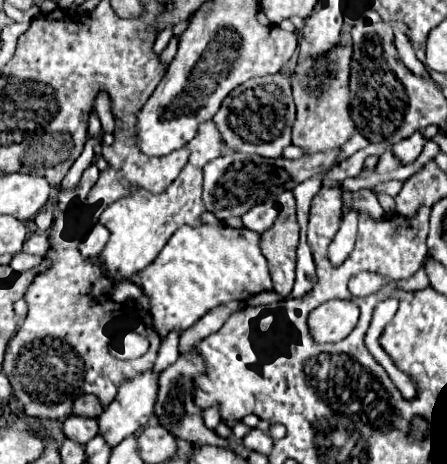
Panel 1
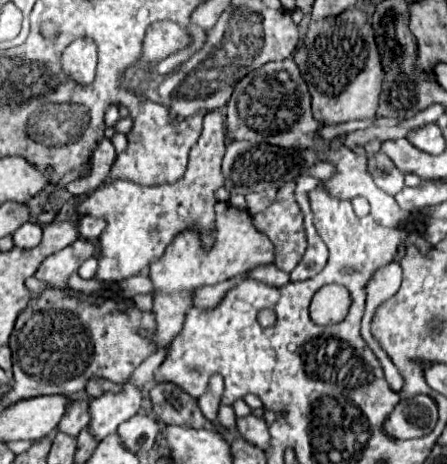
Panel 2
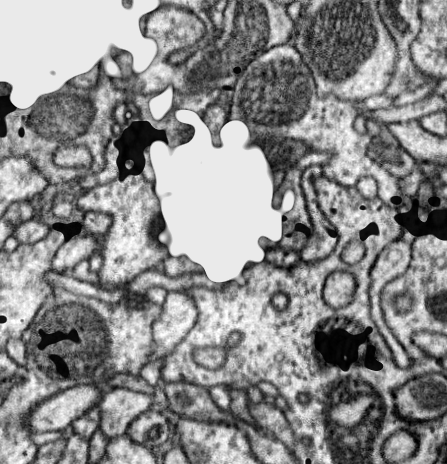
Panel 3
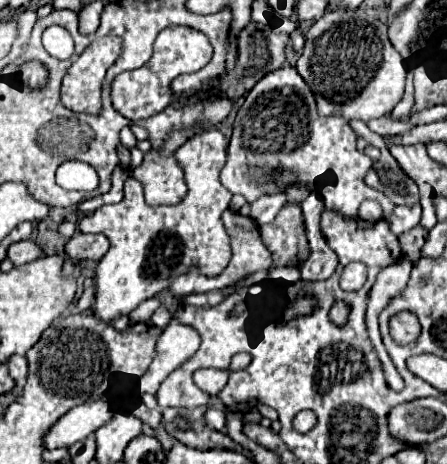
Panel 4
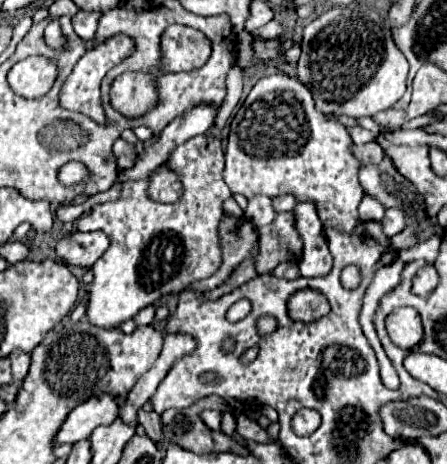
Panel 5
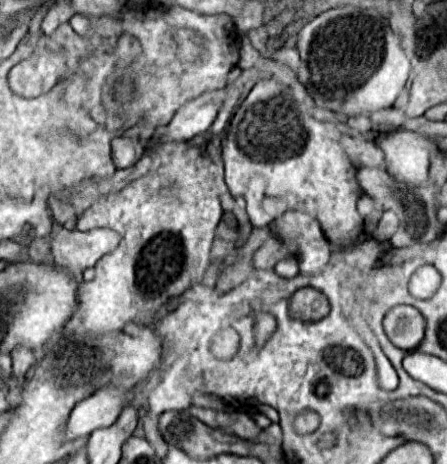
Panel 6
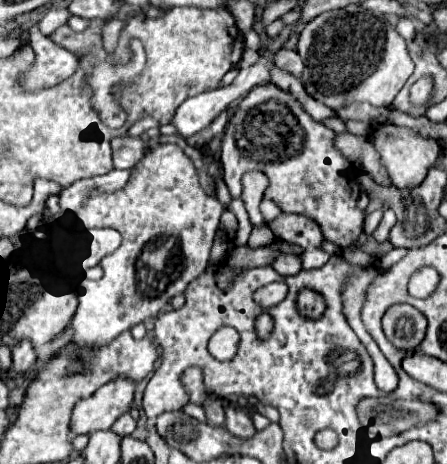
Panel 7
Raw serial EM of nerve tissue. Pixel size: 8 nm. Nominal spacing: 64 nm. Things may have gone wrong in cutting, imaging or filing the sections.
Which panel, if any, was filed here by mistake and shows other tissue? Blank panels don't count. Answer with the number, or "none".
none

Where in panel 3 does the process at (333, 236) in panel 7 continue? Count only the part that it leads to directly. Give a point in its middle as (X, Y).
(275, 96)

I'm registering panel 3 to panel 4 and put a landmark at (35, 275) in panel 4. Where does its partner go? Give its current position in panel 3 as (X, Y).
(32, 255)

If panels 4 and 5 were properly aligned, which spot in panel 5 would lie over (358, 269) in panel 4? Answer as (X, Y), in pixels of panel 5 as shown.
(358, 269)

